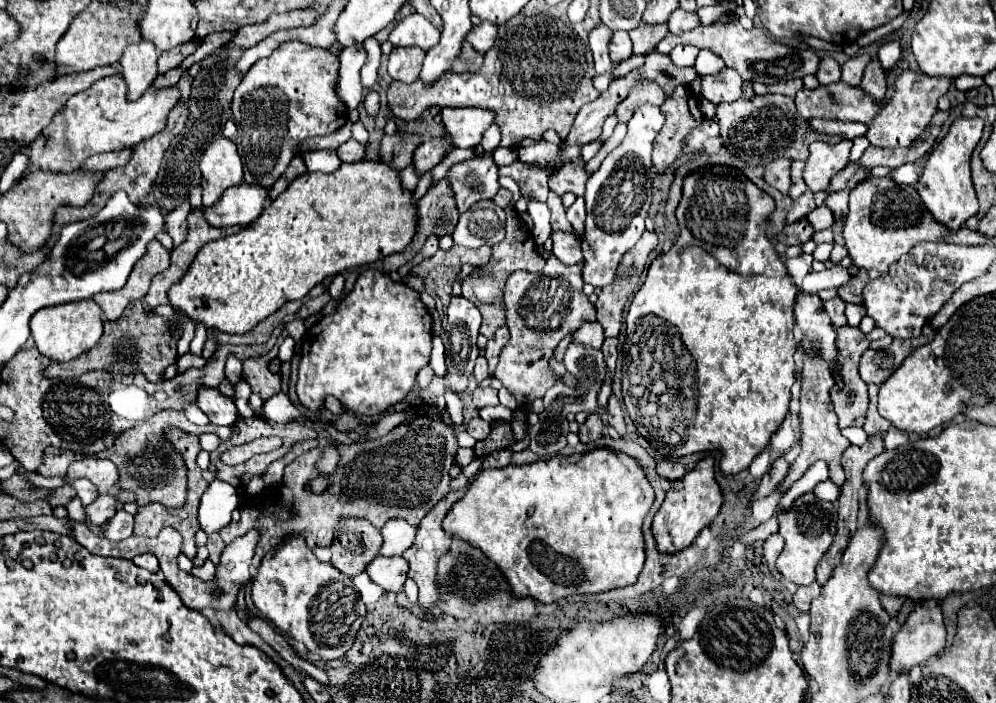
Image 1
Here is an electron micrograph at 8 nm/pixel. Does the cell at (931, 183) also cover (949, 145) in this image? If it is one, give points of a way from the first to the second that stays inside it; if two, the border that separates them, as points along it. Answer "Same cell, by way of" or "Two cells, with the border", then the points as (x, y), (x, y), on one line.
Same cell, by way of (937, 163)

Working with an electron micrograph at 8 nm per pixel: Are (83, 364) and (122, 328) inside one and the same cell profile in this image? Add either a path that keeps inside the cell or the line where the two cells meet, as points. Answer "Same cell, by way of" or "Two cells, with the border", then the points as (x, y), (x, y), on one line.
Same cell, by way of (104, 348)

